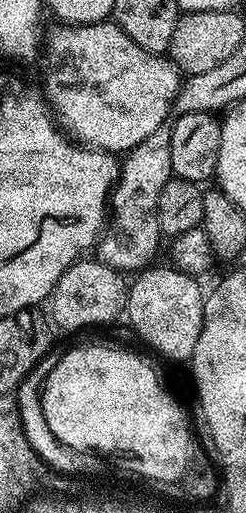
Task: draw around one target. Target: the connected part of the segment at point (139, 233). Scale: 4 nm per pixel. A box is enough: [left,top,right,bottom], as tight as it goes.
[98,127,174,270]

